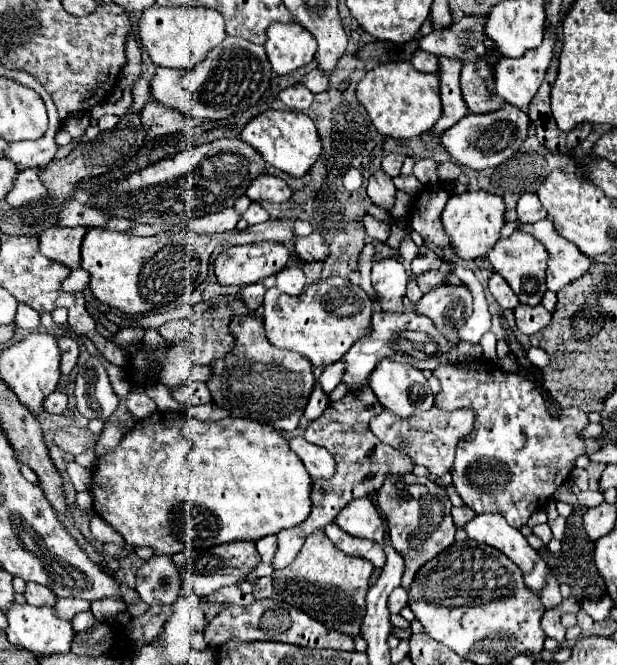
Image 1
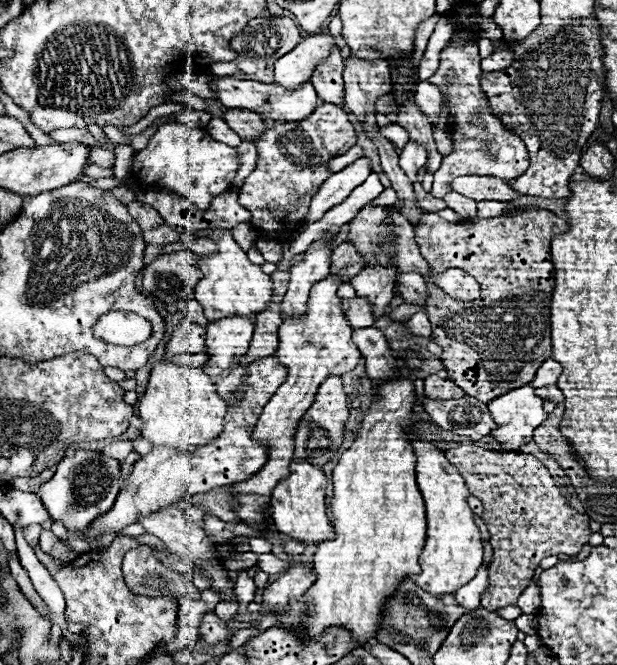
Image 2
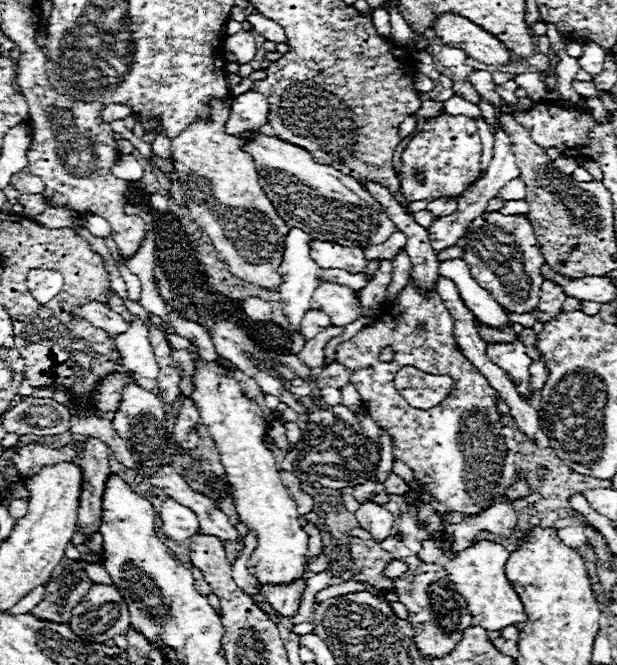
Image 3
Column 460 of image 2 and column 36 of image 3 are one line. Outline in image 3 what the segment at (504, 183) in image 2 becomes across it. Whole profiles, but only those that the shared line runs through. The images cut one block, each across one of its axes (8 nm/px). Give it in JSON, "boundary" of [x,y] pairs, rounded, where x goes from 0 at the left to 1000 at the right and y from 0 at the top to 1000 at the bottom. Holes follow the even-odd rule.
{"boundary":[[[39,259],[23,262],[16,277],[36,292],[68,292],[75,283],[71,271],[65,271],[62,265],[52,265],[52,262],[39,262]]]}

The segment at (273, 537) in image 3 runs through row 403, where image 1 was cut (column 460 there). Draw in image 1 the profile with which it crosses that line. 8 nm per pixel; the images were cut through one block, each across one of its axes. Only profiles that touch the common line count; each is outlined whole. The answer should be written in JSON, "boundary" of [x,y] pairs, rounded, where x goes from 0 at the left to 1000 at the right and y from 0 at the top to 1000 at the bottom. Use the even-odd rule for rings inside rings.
{"boundary":[[[784,286],[771,289],[749,289],[733,292],[720,319],[716,319],[716,337],[733,361],[736,379],[752,391],[768,391],[775,385],[784,385],[801,373],[801,367],[810,361],[810,349],[820,340],[820,313],[817,301],[807,292],[794,292]]]}

